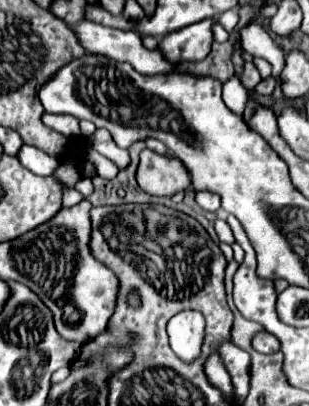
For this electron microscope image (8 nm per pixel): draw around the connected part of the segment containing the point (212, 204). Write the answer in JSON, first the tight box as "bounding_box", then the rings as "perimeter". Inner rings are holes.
{"bounding_box":[195,192,221,212],"perimeter":[[[197,192],[195,200],[203,210],[209,210],[209,212],[217,212],[221,208],[221,198],[213,192]]]}

